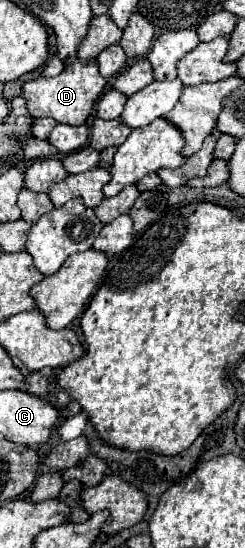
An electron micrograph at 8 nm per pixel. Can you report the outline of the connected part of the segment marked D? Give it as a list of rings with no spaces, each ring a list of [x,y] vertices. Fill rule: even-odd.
[[[74,60],[74,64],[64,66],[62,74],[54,78],[38,76],[34,80],[28,80],[22,84],[22,96],[26,100],[26,108],[32,118],[54,118],[60,124],[80,126],[86,122],[86,118],[92,114],[96,100],[106,88],[106,80],[98,74],[96,60],[90,60],[90,64],[82,64],[80,60]]]

